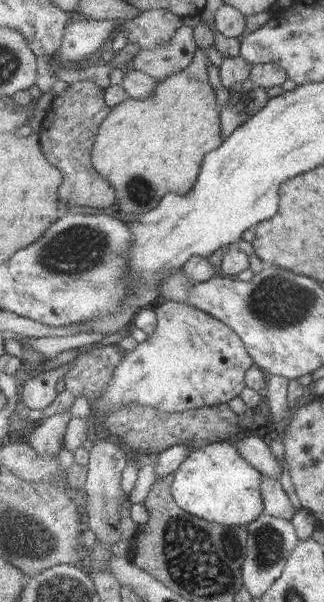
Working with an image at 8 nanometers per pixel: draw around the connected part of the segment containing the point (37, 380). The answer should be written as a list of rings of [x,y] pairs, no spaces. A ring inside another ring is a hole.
[[[61,368],[29,377],[21,387],[21,400],[31,410],[41,412],[47,409],[57,400],[57,385],[64,375],[65,371]]]

